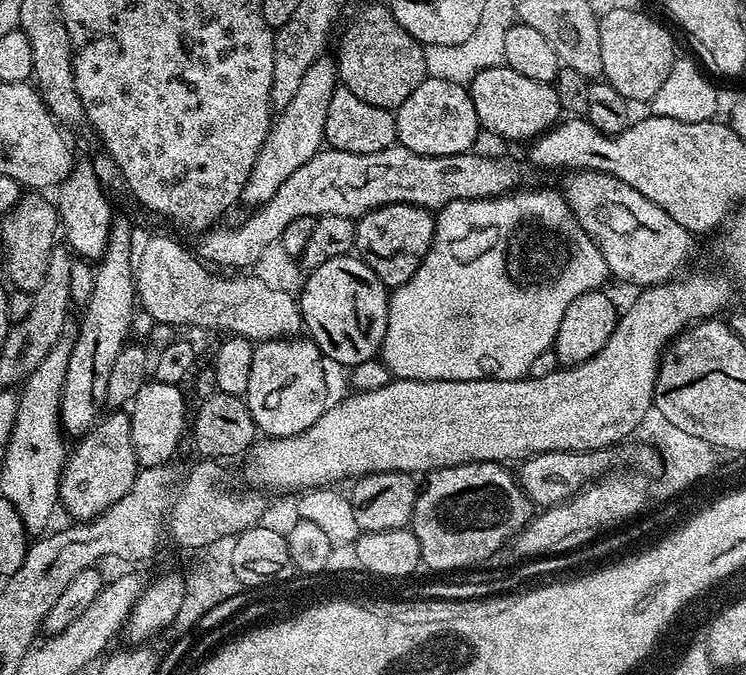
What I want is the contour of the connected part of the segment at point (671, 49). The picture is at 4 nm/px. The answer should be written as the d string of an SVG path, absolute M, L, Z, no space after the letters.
M622 8L600 18L603 79L614 86L618 94L626 94L626 98L650 102L662 82L666 82L666 74L670 74L678 52L675 38L654 17L642 11Z

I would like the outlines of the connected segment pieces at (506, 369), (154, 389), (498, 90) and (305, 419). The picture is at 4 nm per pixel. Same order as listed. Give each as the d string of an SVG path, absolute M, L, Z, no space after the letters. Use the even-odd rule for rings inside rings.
M540 188L537 192L520 192L521 190L513 190L507 196L491 196L485 200L455 200L446 205L445 208L439 209L435 213L436 229L434 230L434 238L430 250L426 254L426 258L418 266L418 270L414 270L414 278L410 278L410 282L406 282L402 286L391 289L388 297L388 321L386 322L386 338L380 347L379 359L392 372L393 377L398 380L522 380L528 376L530 366L534 366L534 358L538 358L538 354L549 351L555 345L556 335L558 334L558 326L562 326L562 314L566 314L570 302L574 302L574 298L578 298L578 294L586 294L593 290L600 290L605 287L604 279L609 279L608 263L606 258L602 256L602 250L598 250L598 246L586 234L586 230L582 230L582 226L578 222L578 218L572 212L572 205L559 191L555 192L552 188Z
M149 379L130 403L130 430L140 468L158 468L169 463L168 459L180 448L180 439L185 439L186 425L190 420L190 408L184 401L185 389L178 384L167 384Z
M507 66L484 69L467 85L470 98L474 102L474 110L478 114L478 122L485 133L493 132L504 140L524 140L531 142L543 132L548 131L561 119L562 109L558 102L558 94L552 84L534 82L534 78L526 78L526 74L518 74L518 70Z
M311 338L300 339L262 340L254 347L246 403L257 429L265 437L302 434L302 430L314 426L329 407L325 357Z

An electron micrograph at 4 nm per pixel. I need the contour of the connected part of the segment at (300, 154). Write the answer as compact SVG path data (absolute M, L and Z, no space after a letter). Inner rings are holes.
M321 58L306 70L298 94L290 98L284 108L279 109L278 115L272 121L266 142L262 142L262 150L258 150L258 158L250 170L250 178L246 178L246 186L242 190L240 200L248 203L249 209L261 208L274 196L274 190L298 170L298 166L306 166L310 158L321 151L324 144L324 127L326 126L326 110L330 107L332 91L338 86L338 73L331 59Z

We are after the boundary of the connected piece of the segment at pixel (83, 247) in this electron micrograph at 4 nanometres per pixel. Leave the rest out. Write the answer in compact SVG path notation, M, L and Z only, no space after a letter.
M77 163L67 178L59 184L58 193L60 193L60 197L54 200L54 207L59 213L59 227L62 229L63 239L64 236L68 239L68 241L66 241L67 247L71 249L77 257L89 262L99 261L100 255L106 250L106 242L112 229L114 213L112 213L111 202L108 201L107 196L103 190L100 189L100 180L96 177L95 170L88 164Z

